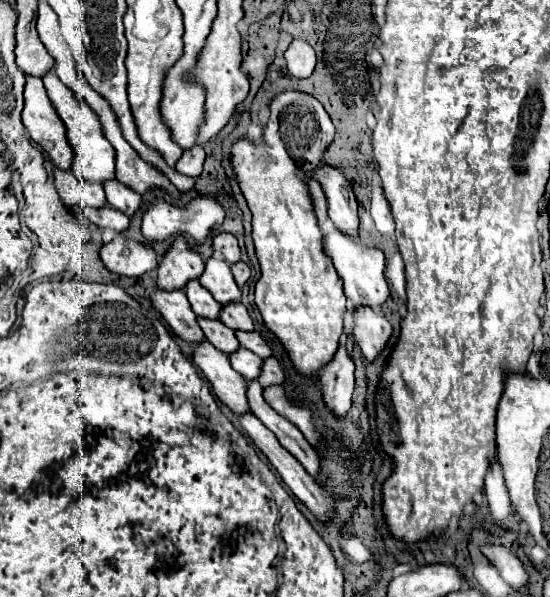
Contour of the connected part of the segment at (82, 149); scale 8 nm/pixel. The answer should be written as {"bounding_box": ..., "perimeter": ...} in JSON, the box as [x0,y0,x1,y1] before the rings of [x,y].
{"bounding_box":[43,70,115,182],"perimeter":[[[51,70],[49,76],[45,76],[43,80],[47,96],[53,104],[53,108],[57,110],[59,118],[63,120],[65,128],[67,128],[67,140],[73,146],[73,174],[78,179],[85,180],[85,182],[107,182],[115,178],[115,164],[113,164],[113,146],[105,140],[103,132],[101,132],[101,124],[97,120],[97,116],[93,114],[91,108],[87,108],[85,104],[77,102],[77,98],[73,96],[73,92],[69,92],[69,88],[57,78],[57,74]]]}

